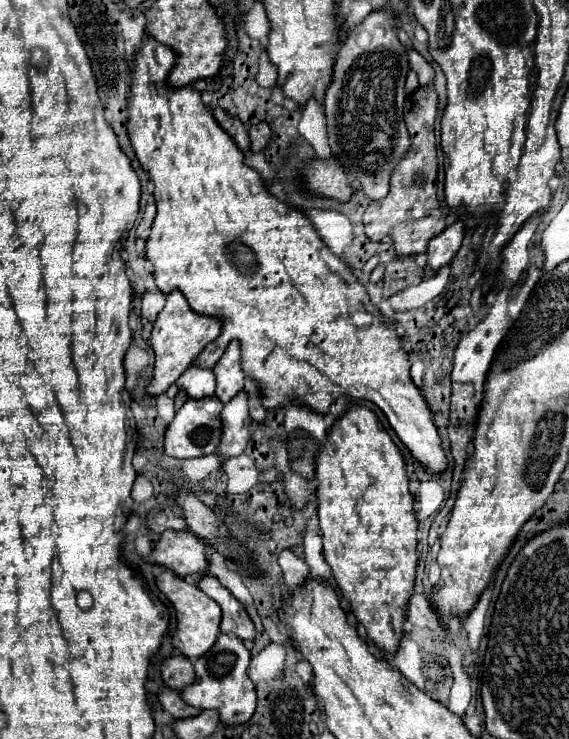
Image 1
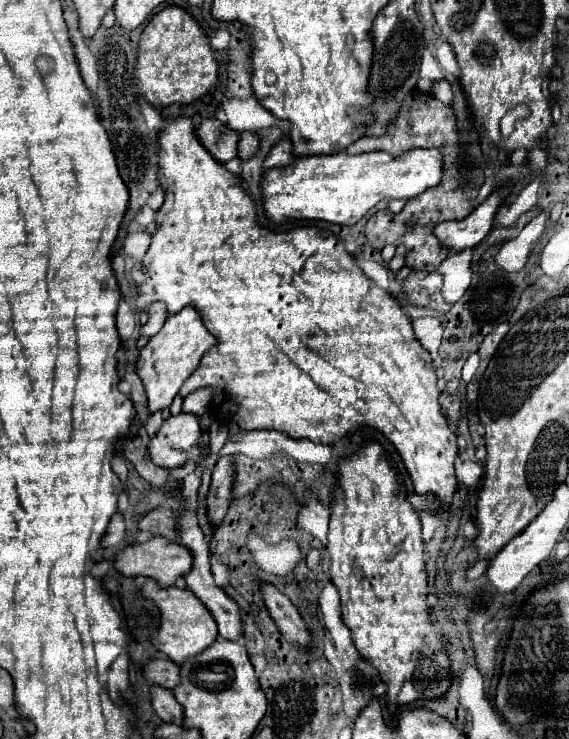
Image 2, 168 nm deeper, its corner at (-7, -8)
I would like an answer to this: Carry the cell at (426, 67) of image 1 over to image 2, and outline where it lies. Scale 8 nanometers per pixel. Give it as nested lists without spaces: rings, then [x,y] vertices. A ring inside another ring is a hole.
[[[441,79],[441,81],[435,81],[429,93],[431,93],[435,99],[439,99],[439,101],[443,101],[443,103],[447,103],[447,105],[451,103],[451,97],[453,97],[453,93],[451,93],[451,87],[449,87],[449,83],[447,83],[445,79]]]

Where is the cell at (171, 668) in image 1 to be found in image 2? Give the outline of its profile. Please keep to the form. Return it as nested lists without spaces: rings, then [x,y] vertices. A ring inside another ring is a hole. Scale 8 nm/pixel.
[[[151,659],[147,665],[145,665],[145,677],[155,683],[155,685],[161,685],[165,689],[175,689],[181,681],[181,675],[179,675],[179,665],[173,663],[171,659]]]

